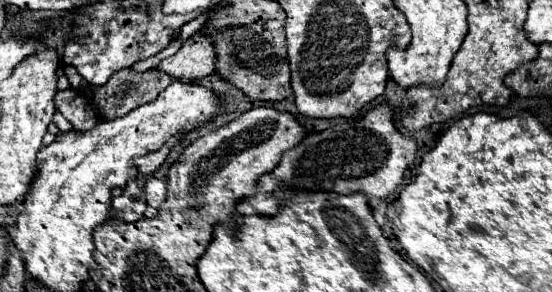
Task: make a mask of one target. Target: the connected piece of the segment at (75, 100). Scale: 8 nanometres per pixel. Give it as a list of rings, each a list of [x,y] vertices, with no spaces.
[[[61,90],[61,92],[57,92],[55,106],[75,126],[77,132],[91,130],[99,122],[99,116],[91,108],[89,100],[83,94],[79,94],[77,90]]]

